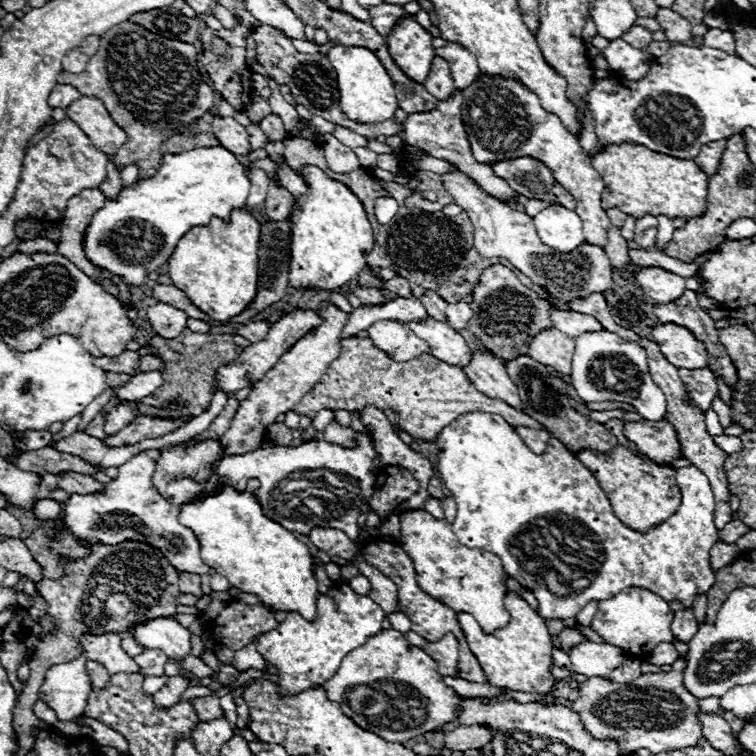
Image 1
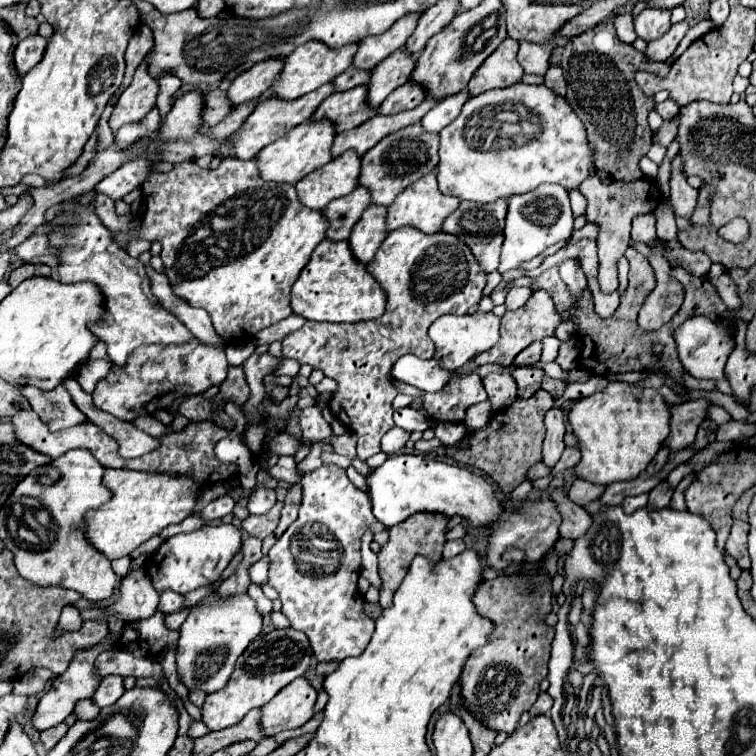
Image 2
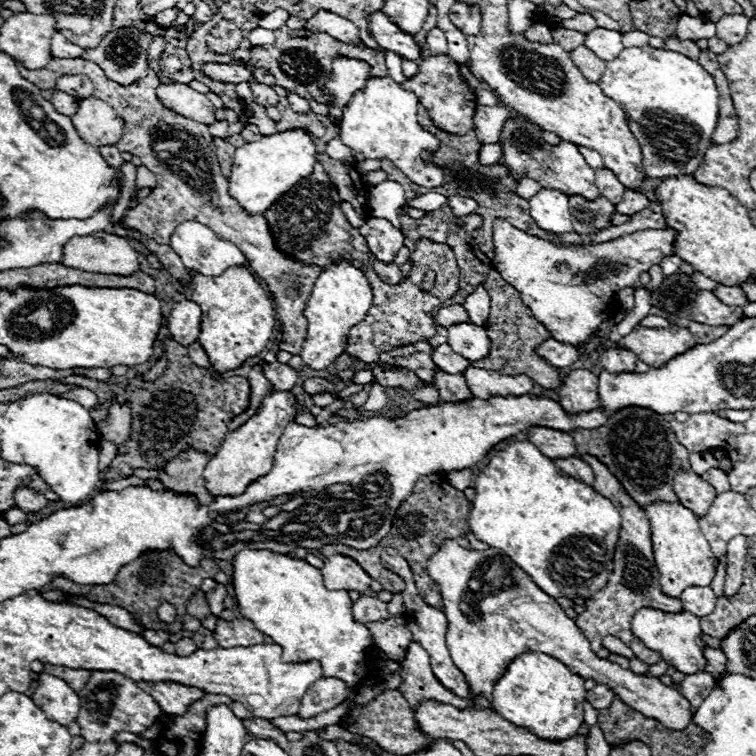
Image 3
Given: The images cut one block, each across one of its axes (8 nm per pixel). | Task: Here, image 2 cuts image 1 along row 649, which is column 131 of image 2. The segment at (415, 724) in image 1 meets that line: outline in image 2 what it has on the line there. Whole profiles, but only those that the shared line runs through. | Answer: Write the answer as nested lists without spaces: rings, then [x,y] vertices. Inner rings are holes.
[[[196,340],[196,344],[184,344],[184,348],[168,348],[168,352],[156,352],[156,348],[140,348],[124,368],[112,368],[112,372],[98,382],[92,392],[94,404],[124,420],[134,420],[140,414],[154,414],[162,406],[170,406],[176,396],[200,394],[210,386],[218,386],[226,380],[228,362],[222,348],[212,348]]]

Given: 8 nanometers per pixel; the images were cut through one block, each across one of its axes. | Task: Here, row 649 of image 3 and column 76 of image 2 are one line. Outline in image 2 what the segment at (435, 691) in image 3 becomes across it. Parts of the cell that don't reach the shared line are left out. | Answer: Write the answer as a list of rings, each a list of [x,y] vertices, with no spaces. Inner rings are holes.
[[[14,386],[20,390],[22,396],[28,398],[34,412],[48,424],[52,432],[70,428],[74,424],[80,424],[86,420],[86,416],[74,406],[70,394],[64,386],[58,386],[54,390],[40,390],[36,386]]]

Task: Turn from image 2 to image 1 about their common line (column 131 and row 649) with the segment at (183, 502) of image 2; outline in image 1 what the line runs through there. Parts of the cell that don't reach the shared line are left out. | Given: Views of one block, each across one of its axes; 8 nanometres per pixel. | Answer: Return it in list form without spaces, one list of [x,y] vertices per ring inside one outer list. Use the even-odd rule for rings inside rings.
[[[508,592],[506,596],[506,610],[510,612],[508,626],[496,630],[494,634],[484,634],[478,626],[478,622],[470,614],[458,614],[460,628],[466,634],[466,642],[480,662],[480,668],[484,670],[488,684],[498,688],[508,688],[516,692],[528,692],[542,696],[538,702],[552,706],[556,704],[556,698],[552,696],[554,688],[554,676],[550,674],[550,666],[554,666],[552,660],[552,636],[548,634],[546,622],[514,592]]]

